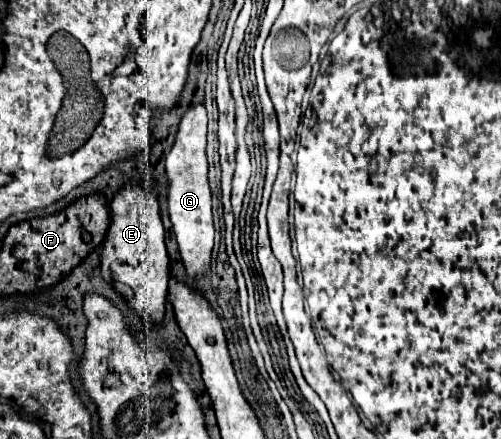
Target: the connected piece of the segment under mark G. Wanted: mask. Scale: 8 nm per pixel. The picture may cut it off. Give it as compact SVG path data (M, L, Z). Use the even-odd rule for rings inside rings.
M193 105L183 115L171 153L167 155L169 175L169 217L179 243L179 253L189 281L197 284L207 270L213 249L212 194L209 189L209 165L205 157L207 145L207 111L203 105Z

